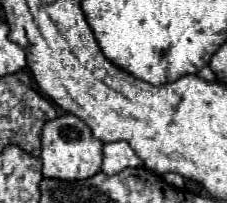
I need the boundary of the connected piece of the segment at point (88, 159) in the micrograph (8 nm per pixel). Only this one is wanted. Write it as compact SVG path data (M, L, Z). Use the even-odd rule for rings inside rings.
M63 114L55 120L49 120L41 130L41 162L45 178L59 180L85 180L95 176L101 170L103 160L103 142L91 136L91 130L83 120L73 114Z

